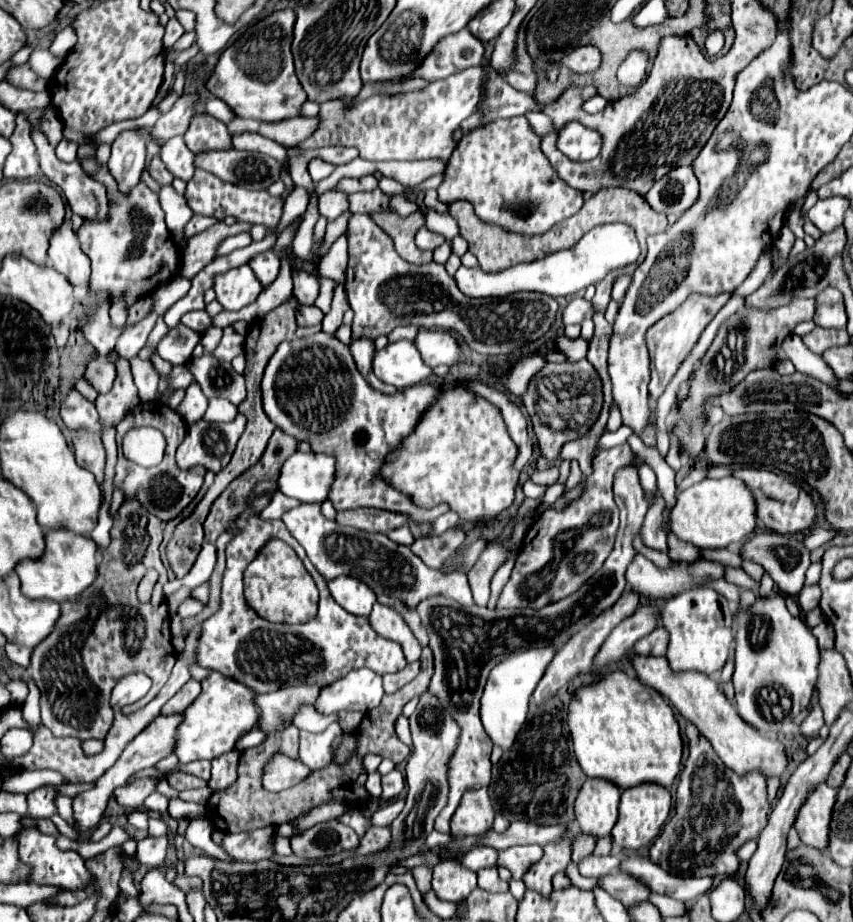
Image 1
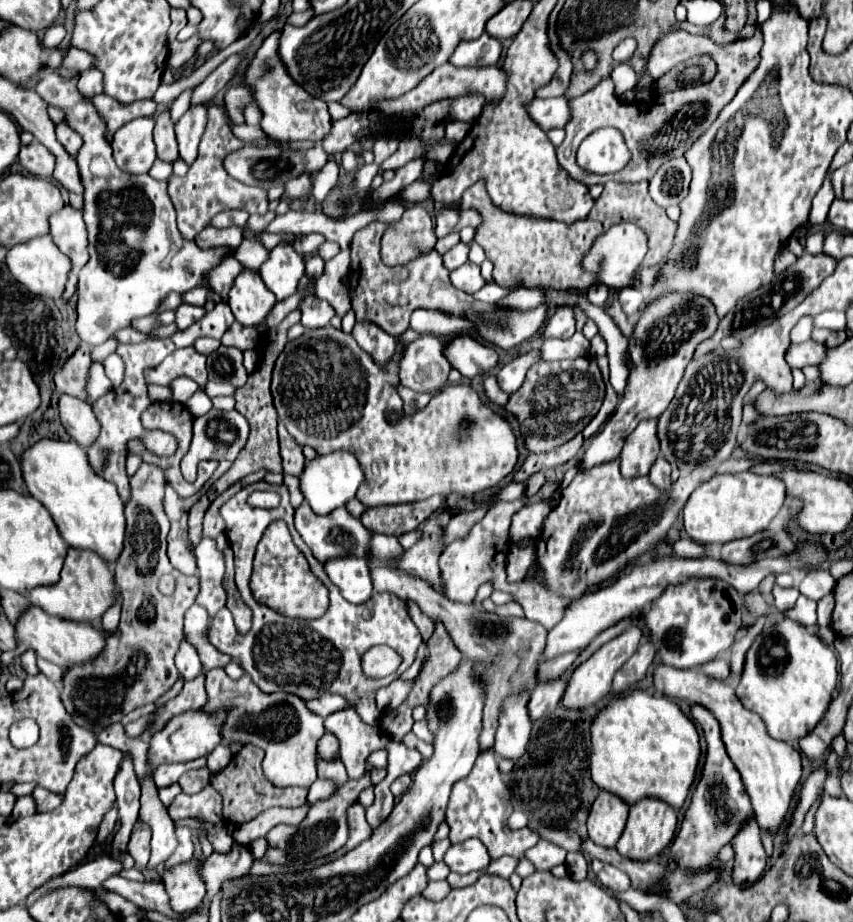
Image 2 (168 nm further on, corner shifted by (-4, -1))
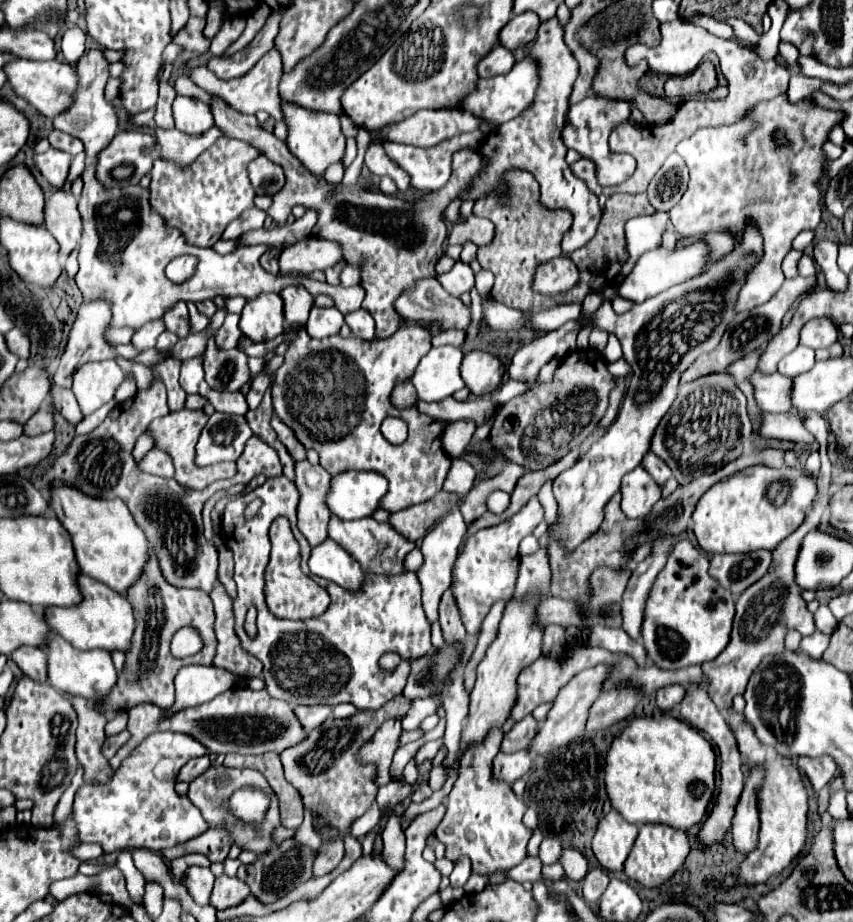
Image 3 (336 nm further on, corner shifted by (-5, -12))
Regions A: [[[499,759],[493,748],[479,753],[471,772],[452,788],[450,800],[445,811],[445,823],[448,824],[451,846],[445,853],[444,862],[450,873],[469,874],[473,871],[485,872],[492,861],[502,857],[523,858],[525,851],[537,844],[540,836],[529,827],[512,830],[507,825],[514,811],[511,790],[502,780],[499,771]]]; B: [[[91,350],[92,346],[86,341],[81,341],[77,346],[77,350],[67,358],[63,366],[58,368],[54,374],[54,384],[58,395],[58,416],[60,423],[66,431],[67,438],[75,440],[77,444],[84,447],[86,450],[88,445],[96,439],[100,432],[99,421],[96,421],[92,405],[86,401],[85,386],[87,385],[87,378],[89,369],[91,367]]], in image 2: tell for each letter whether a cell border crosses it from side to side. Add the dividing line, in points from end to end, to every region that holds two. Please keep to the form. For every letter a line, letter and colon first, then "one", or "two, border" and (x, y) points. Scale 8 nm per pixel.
A: two, border (451, 845), (468, 837), (475, 837), (484, 846), (492, 860)
B: two, border (59, 394), (66, 392), (70, 395), (78, 396), (85, 401)

